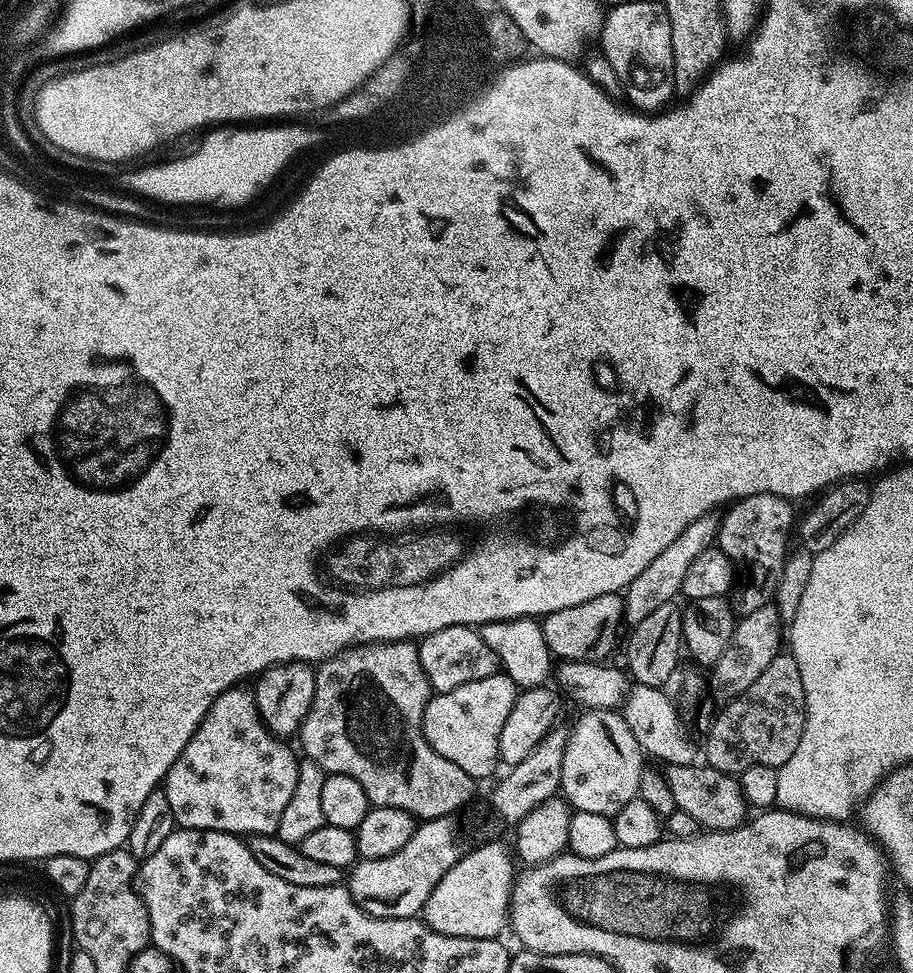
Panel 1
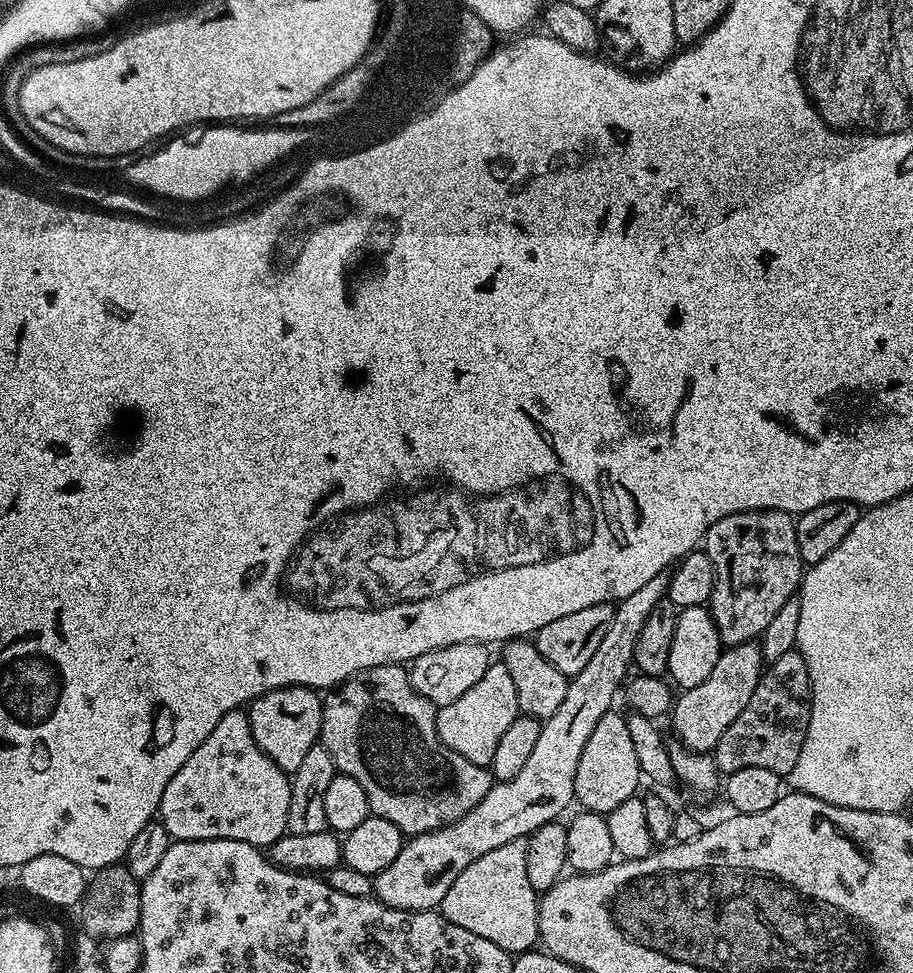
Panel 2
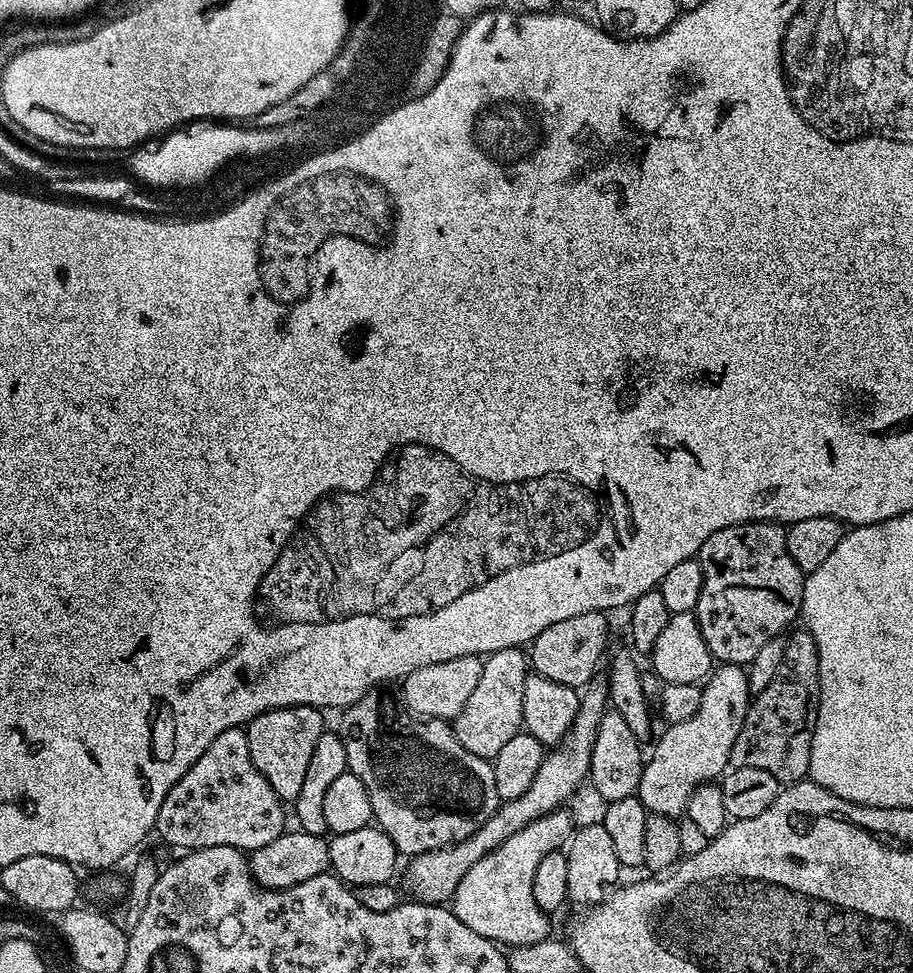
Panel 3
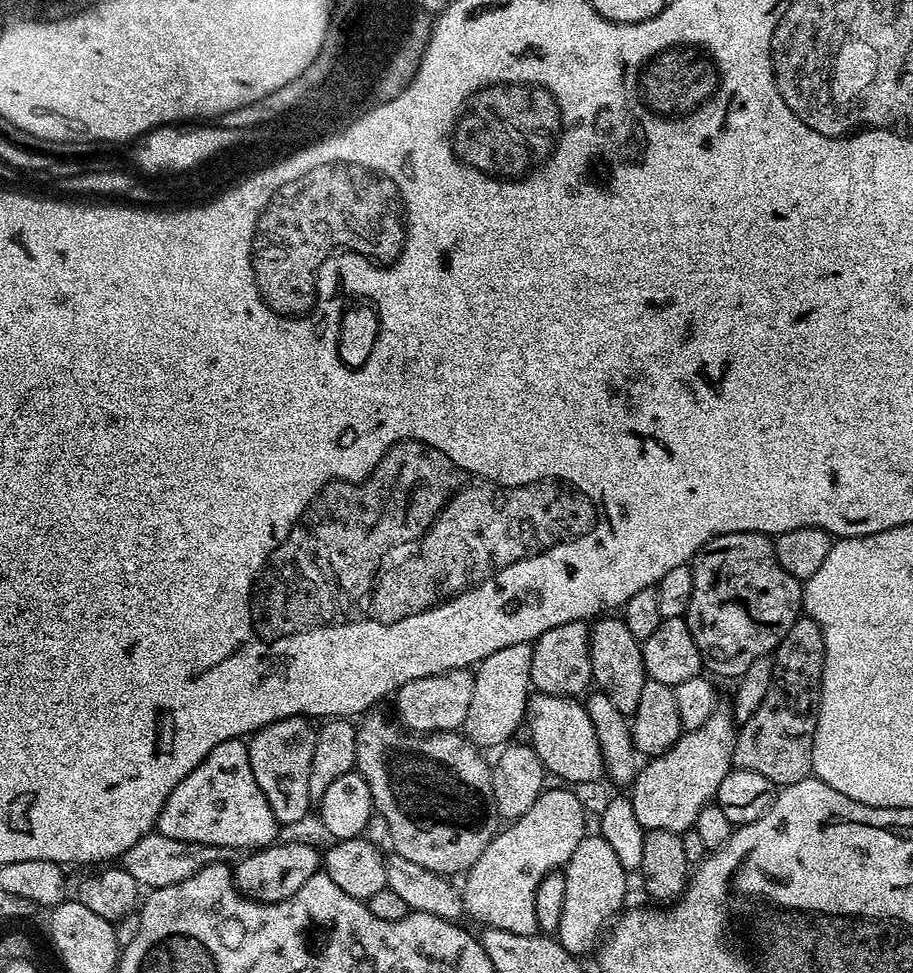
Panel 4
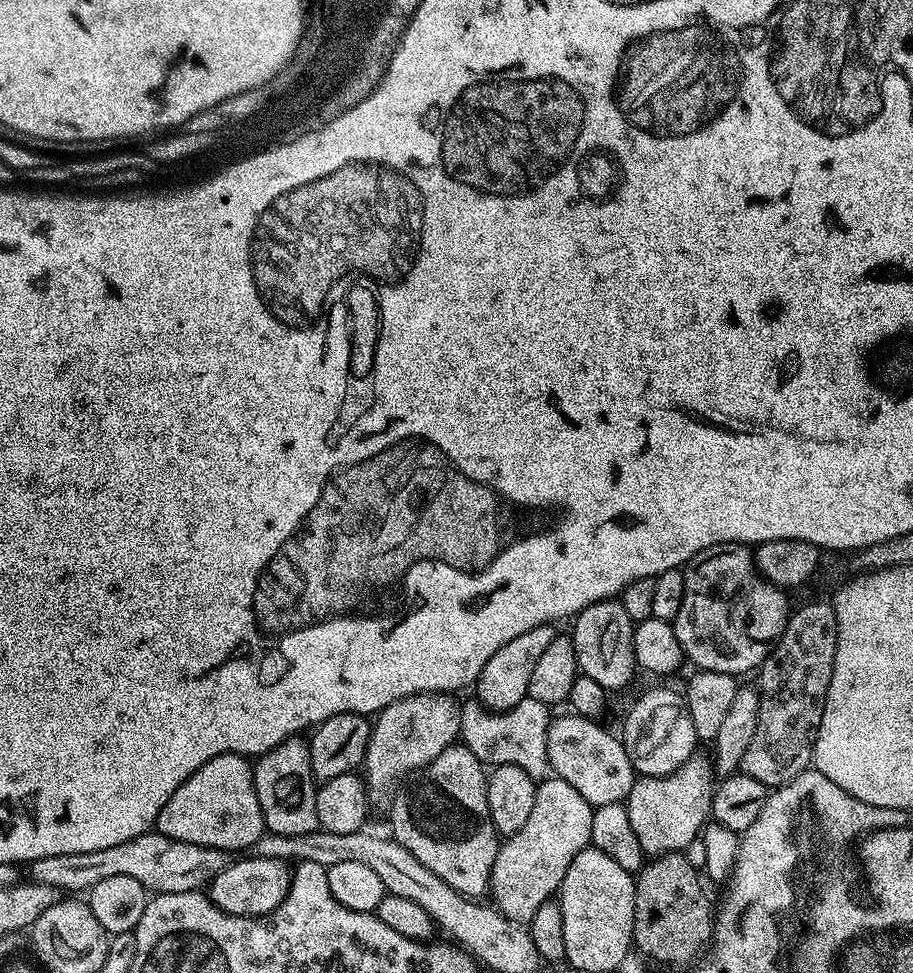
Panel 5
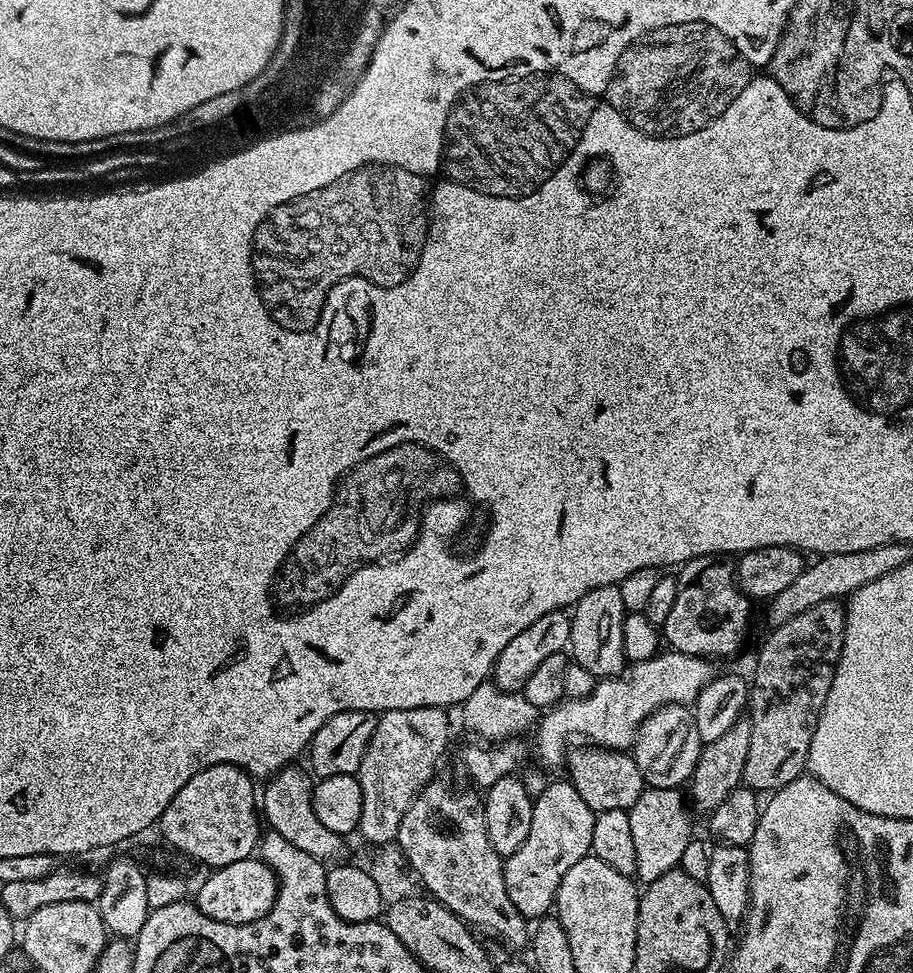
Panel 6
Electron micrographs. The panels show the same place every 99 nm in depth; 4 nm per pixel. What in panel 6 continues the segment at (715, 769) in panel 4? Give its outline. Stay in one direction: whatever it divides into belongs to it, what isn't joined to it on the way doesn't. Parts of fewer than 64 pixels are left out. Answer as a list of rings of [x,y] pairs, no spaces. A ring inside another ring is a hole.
[[[645,787],[638,802],[634,802],[634,806],[627,809],[630,831],[634,838],[634,851],[638,858],[635,879],[641,885],[646,886],[654,882],[654,878],[662,878],[662,874],[666,874],[671,868],[678,868],[682,853],[685,852],[689,842],[694,839],[693,813],[690,811],[690,804],[685,793],[684,796],[682,793],[684,792],[680,788]]]

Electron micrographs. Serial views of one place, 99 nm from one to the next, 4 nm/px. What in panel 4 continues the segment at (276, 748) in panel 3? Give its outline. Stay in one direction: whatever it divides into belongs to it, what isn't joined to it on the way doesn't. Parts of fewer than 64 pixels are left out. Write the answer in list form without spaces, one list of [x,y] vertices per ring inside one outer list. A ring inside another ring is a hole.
[[[302,716],[282,718],[251,733],[247,741],[250,770],[254,770],[254,782],[262,786],[262,794],[266,794],[266,802],[270,802],[270,810],[274,810],[274,818],[280,826],[298,823],[307,814],[308,807],[312,804],[308,797],[310,794],[310,762],[314,758],[314,742],[316,741],[316,732],[312,724],[311,719]]]

